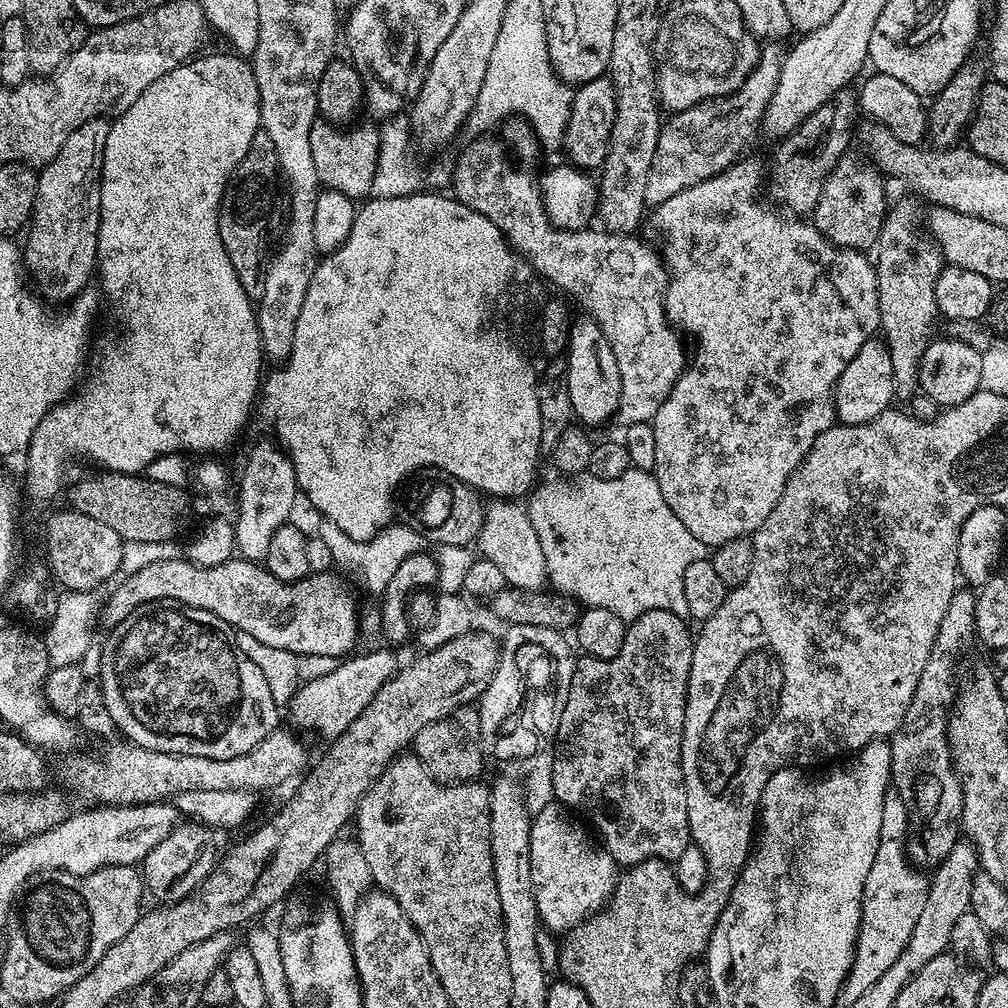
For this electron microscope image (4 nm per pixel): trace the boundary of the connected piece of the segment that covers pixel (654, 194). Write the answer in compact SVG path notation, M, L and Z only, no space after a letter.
M776 42L763 45L760 59L739 90L721 96L719 100L707 100L704 104L675 113L672 121L661 127L658 150L654 150L654 162L646 182L645 205L666 202L666 198L674 198L674 194L682 194L682 190L717 176L741 159L743 152L740 151L751 142L755 132L761 131L764 111L774 94L774 86L778 86L782 59L779 46Z

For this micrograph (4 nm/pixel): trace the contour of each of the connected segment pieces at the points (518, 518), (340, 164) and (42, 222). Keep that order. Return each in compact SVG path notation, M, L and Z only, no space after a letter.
M496 498L484 509L484 521L478 541L478 552L483 559L494 562L494 566L502 569L502 574L506 574L506 582L514 588L527 588L529 590L540 590L545 587L548 579L548 559L542 554L542 542L538 542L538 534L528 517L527 507L518 505L508 498Z
M317 119L316 125L310 130L310 151L314 158L314 170L318 170L321 185L325 189L332 189L348 196L352 201L360 202L372 190L374 170L378 166L380 137L375 127L356 127L337 126L329 124L325 119Z
M97 118L82 122L78 130L62 142L62 150L39 169L36 201L32 207L28 245L23 245L22 260L36 279L39 295L45 301L71 302L89 287L88 278L97 271L96 251L100 229L100 178L110 124Z

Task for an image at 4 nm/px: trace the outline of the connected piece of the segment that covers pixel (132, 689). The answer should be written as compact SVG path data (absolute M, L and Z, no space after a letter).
M158 600L146 602L138 605L136 609L122 621L119 627L111 629L108 641L104 644L104 653L100 656L100 677L98 683L104 692L106 706L110 718L116 723L117 729L121 733L125 732L127 739L136 744L139 748L149 748L159 752L169 752L170 754L194 754L198 758L238 758L238 754L246 754L254 750L263 742L271 732L275 732L281 723L281 709L274 702L270 694L270 686L266 686L266 678L262 678L262 670L246 658L246 654L240 652L239 647L227 644L218 633L225 631L226 625L222 618L212 614L209 610L196 609L194 606L184 605L182 602L172 600Z

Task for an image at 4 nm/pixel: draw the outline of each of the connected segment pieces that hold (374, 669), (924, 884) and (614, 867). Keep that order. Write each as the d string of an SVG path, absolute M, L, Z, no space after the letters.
M391 649L372 650L364 654L351 655L341 661L330 673L310 681L303 681L288 705L288 711L297 729L311 728L312 731L333 740L349 728L350 723L358 718L370 704L378 690L395 676L400 662L390 652Z
M889 790L882 802L882 834L878 842L878 854L874 854L874 866L866 874L866 886L862 890L862 918L856 939L856 953L852 959L852 969L840 987L839 1003L847 1006L861 996L894 962L898 954L910 942L914 931L914 922L922 914L922 905L926 903L929 877L917 870L908 853L904 850L903 839L908 830L908 812L904 809L902 798L894 790Z
M559 803L548 804L541 812L532 816L532 829L530 830L530 878L534 898L538 906L540 923L545 929L559 934L567 934L574 926L599 912L612 895L612 889L618 879L618 865L614 857L599 843L592 844L592 840L580 828L572 825L572 820L567 816Z

